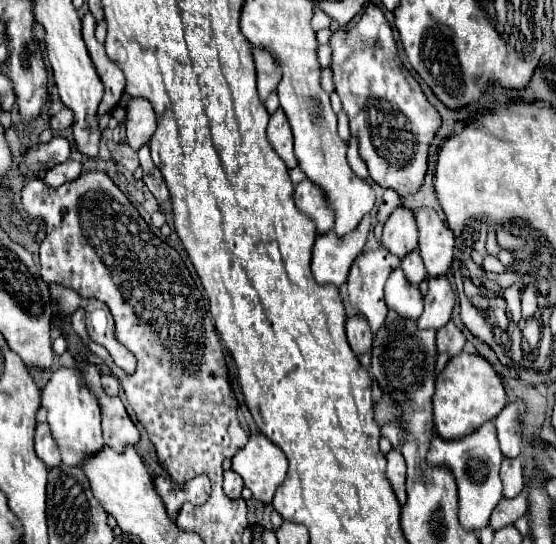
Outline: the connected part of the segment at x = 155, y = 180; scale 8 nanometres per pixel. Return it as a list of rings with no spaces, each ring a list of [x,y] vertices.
[[[149,147],[139,151],[139,159],[141,159],[141,169],[143,169],[143,181],[147,185],[147,189],[153,193],[153,197],[157,199],[157,203],[161,205],[163,201],[169,201],[169,191],[167,185],[161,177],[161,173],[155,169],[151,155],[149,155]]]

